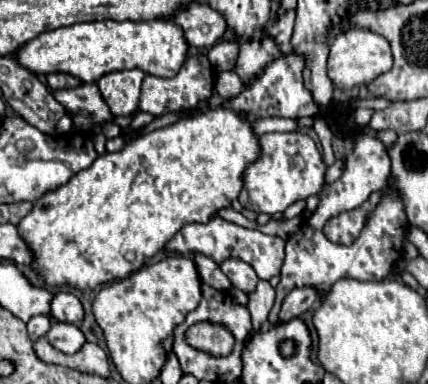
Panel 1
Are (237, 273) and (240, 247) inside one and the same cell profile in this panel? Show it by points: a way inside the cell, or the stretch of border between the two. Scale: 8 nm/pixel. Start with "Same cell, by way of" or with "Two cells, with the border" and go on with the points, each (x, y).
Two cells, with the border (220, 264), (229, 258), (241, 259), (254, 268), (259, 280)

